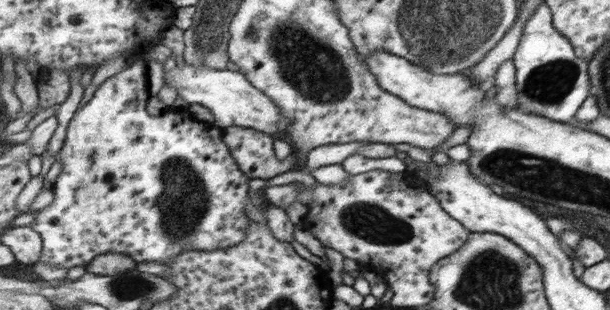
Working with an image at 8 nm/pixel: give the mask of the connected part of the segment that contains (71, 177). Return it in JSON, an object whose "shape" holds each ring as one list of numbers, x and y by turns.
{"shape":[[138,59,128,69,113,75,106,79,100,87,95,91,93,97,87,104,76,112,67,129,67,138,63,147,58,153,60,162,62,163,62,171,56,178,56,182,52,188,54,200,44,209,38,211,38,215,32,221,30,227,41,234,43,238,43,251,40,261,50,265,55,269,63,271,72,269,72,267,86,267,93,263,96,257,104,253,122,253,132,257,136,263,144,263,144,261,154,261,154,263,174,263,180,251,190,251,184,249,184,245,190,243,194,249,198,251,212,251,212,249,220,249,220,247,233,248,234,245,240,245,242,240,246,240,250,229,250,219,244,211,246,205,246,197,250,191,250,177,238,165,237,158,233,156,232,149,226,145,224,140,225,130,218,127,215,122,197,121,197,118,190,113,189,109,168,108,158,116,152,116,146,111,146,103,150,99,150,91,148,91,148,76,146,74,146,59]]}

